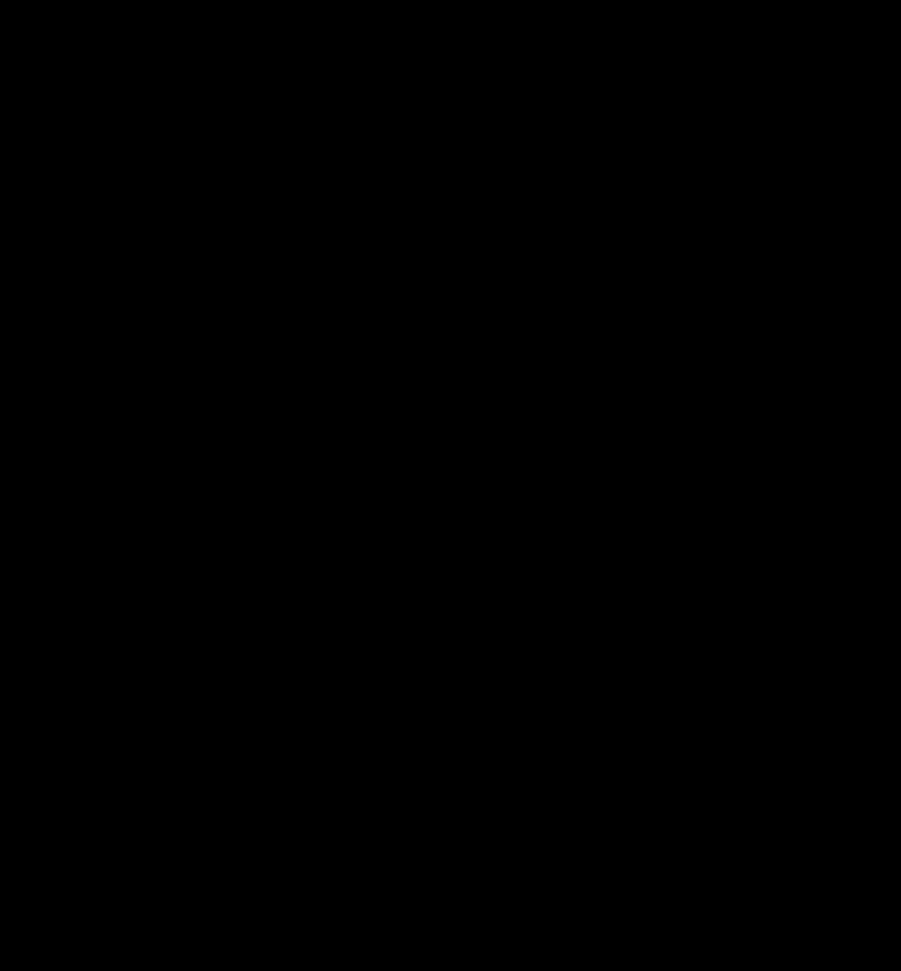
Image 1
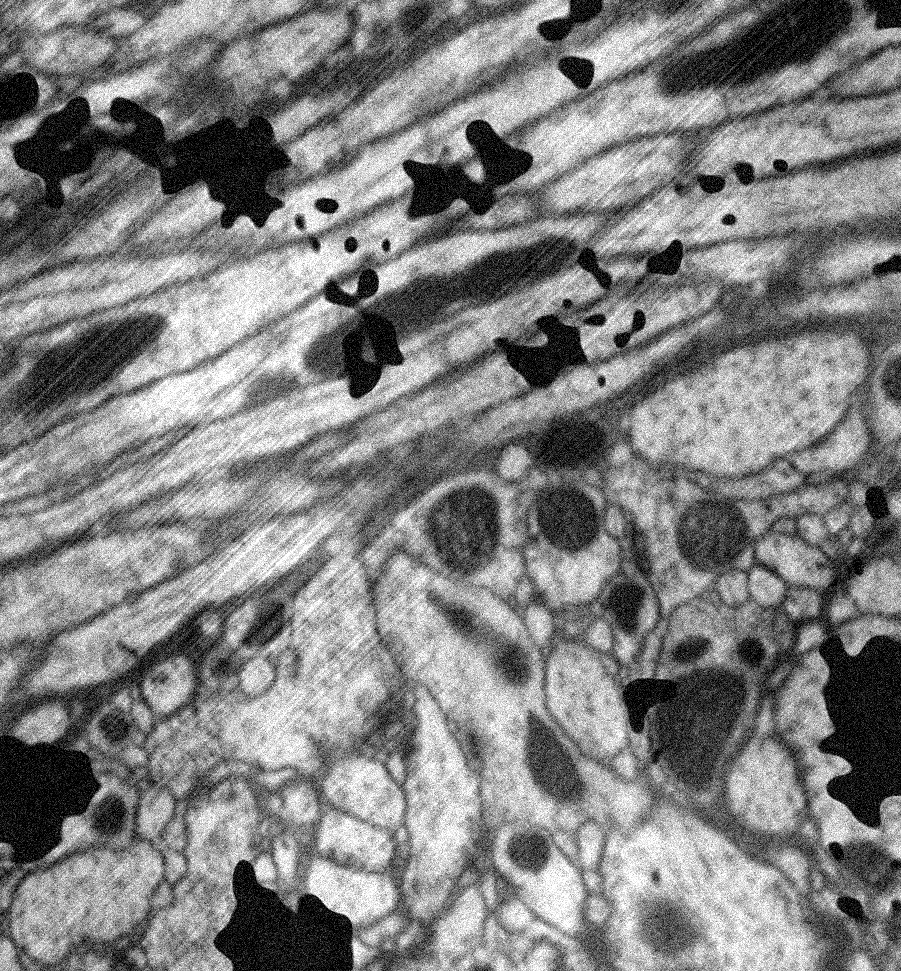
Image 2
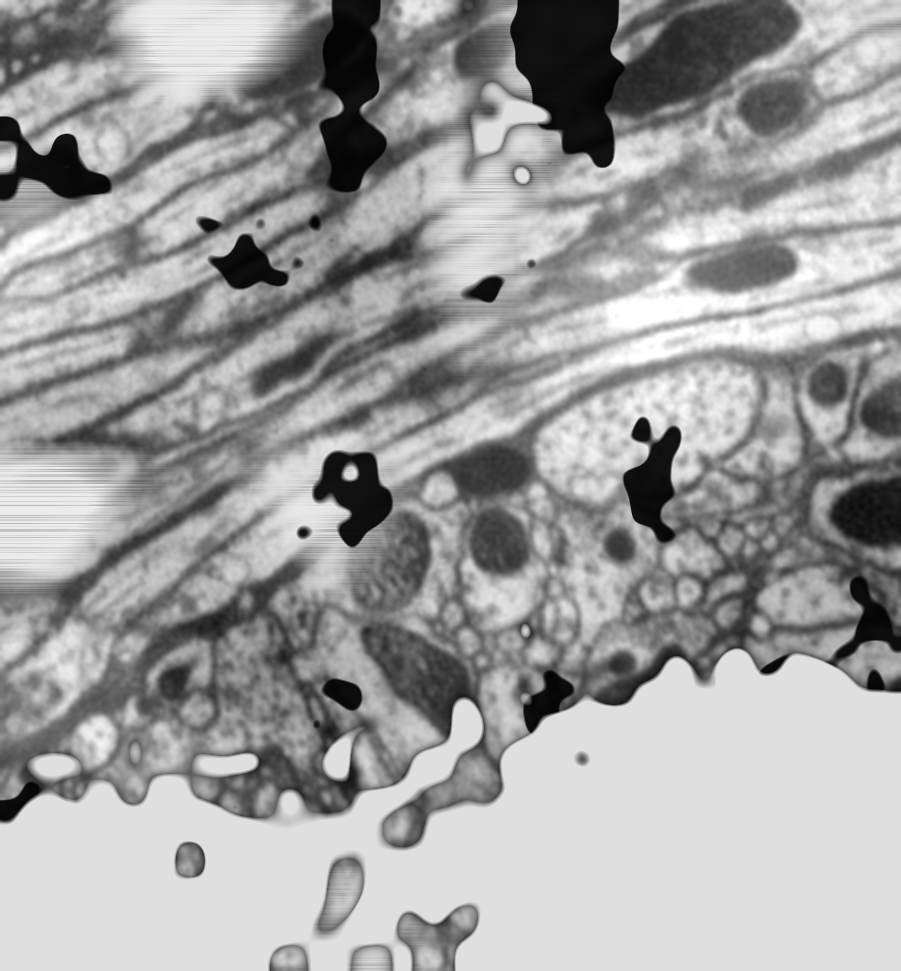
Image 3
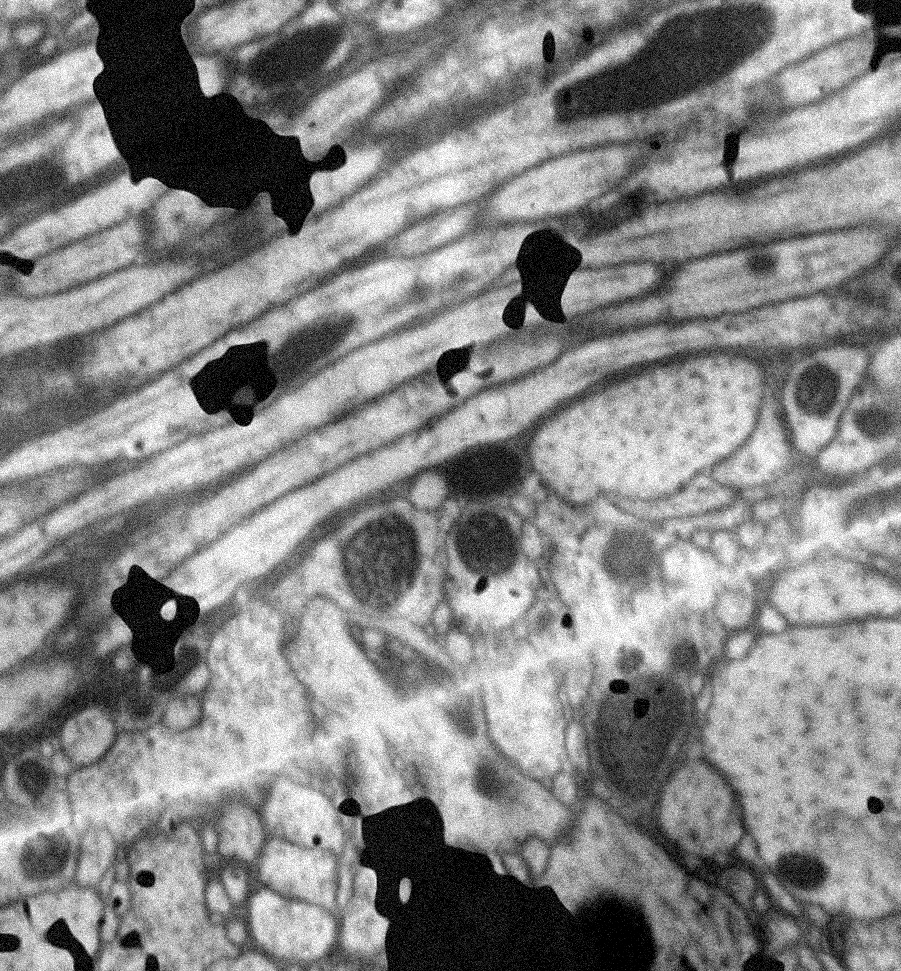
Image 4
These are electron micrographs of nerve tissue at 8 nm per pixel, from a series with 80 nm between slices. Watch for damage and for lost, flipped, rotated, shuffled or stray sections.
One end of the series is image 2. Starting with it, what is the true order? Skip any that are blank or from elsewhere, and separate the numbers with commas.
2, 4, 3

